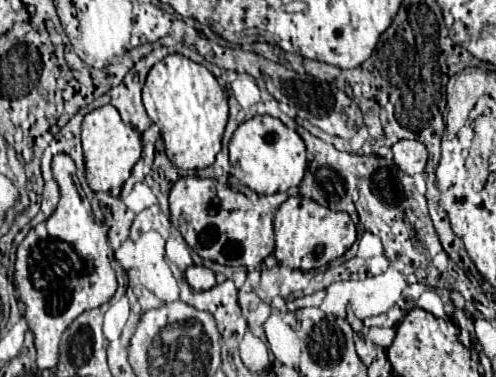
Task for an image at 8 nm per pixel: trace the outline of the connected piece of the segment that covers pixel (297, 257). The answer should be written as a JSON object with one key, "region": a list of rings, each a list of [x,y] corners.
{"region":[[[289,196],[275,212],[275,258],[279,264],[297,270],[323,268],[343,256],[357,238],[357,230],[347,212],[329,210],[315,200]]]}

